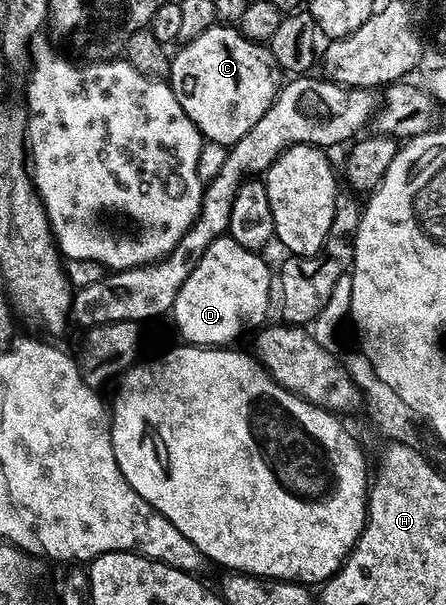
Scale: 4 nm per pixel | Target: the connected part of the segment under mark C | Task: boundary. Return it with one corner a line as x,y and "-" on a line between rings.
212,24
172,53
167,83
173,88
183,114
195,122
202,137
232,146
267,114
279,91
279,69
264,43
249,41
236,27

